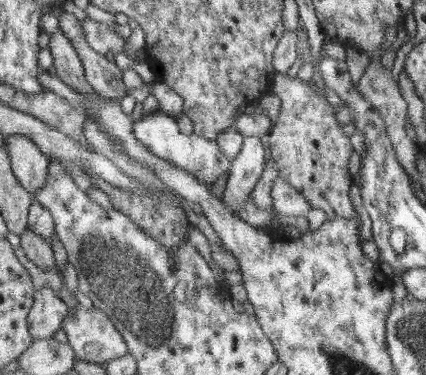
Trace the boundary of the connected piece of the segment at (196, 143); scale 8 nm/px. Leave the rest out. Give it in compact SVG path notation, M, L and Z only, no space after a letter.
M156 111L150 114L143 114L132 125L133 137L143 144L152 154L168 161L170 164L184 169L194 175L198 182L210 187L228 170L230 162L228 157L222 154L221 147L216 140L202 138L201 135L182 134L174 116Z

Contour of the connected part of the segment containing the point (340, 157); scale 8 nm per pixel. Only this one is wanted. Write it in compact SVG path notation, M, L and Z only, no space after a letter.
M274 73L273 92L282 101L280 115L277 123L270 129L270 154L279 168L279 176L288 181L296 190L299 190L311 204L311 208L321 208L327 213L328 218L353 217L355 214L350 201L350 186L353 179L348 170L348 162L352 156L353 148L350 137L344 135L336 121L336 108L331 105L331 98L325 91L314 91L308 82L296 77L290 77L286 73Z

